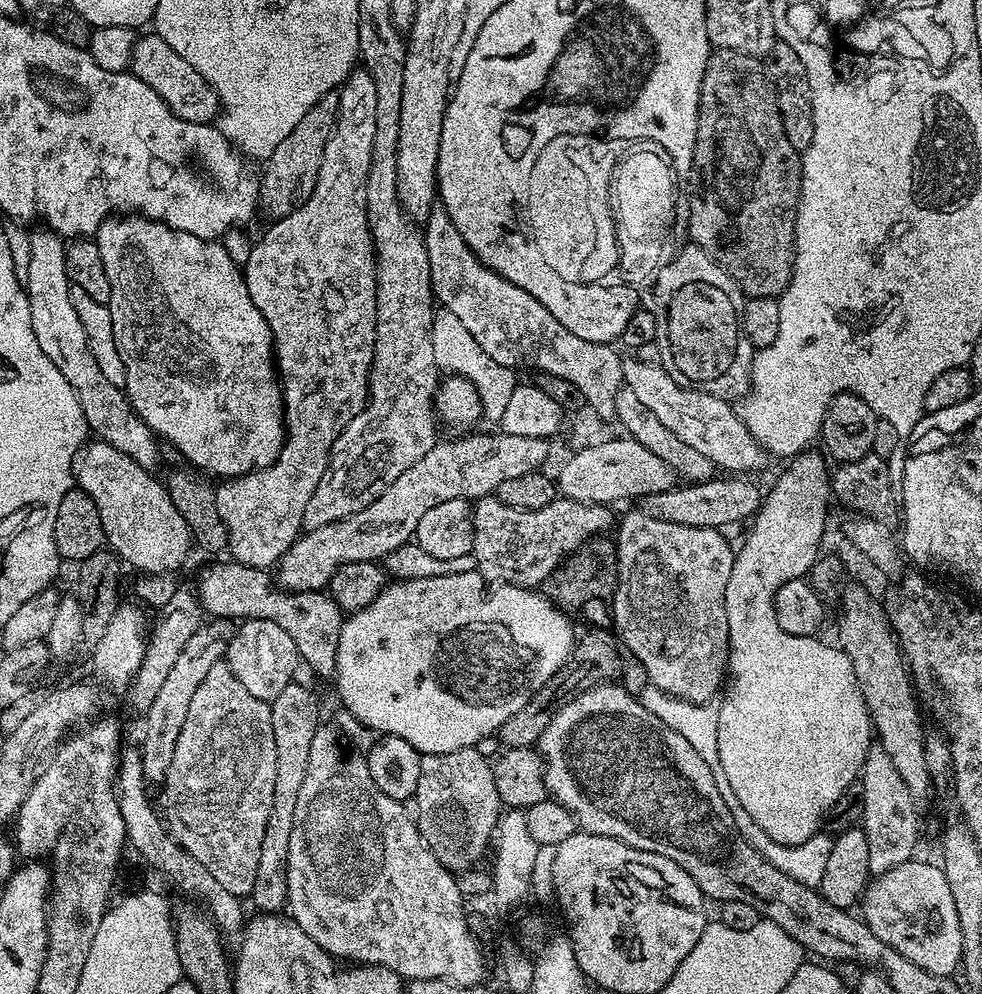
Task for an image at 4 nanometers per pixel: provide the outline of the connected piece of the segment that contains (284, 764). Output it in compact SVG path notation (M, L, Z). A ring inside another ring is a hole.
M293 682L274 698L272 721L274 722L274 802L270 806L270 819L266 822L266 835L262 838L262 854L258 854L258 878L254 878L254 890L250 903L260 914L280 914L288 902L288 851L290 830L294 830L294 806L298 806L298 793L302 791L302 778L306 778L306 762L310 758L310 741L322 727L320 704L316 696L304 684Z

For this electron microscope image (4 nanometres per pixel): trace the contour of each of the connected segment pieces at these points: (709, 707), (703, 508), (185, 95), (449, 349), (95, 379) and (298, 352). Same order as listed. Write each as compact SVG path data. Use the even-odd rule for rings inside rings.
M645 683L643 687L644 689L638 692L640 704L646 706L646 710L650 710L650 714L654 714L654 718L658 718L663 724L670 726L678 734L682 734L682 738L686 738L686 742L690 742L690 746L694 746L694 750L698 750L698 754L706 762L706 766L710 766L710 774L714 774L714 783L718 786L718 794L722 794L722 802L726 802L730 814L734 818L734 826L743 834L746 842L758 851L762 848L776 848L778 842L774 842L774 838L770 838L770 834L766 834L766 830L762 830L762 826L758 826L758 822L754 822L754 818L745 810L742 802L738 802L734 790L730 790L730 782L726 782L726 774L722 774L722 762L718 762L717 705L712 702L706 704L686 702L682 698L674 698L670 694L658 690L658 686L650 683Z
M713 478L701 484L685 483L659 492L653 496L645 496L642 500L643 511L654 518L662 518L666 522L678 522L678 526L698 526L699 528L727 529L727 524L736 524L739 520L751 521L762 503L762 488L751 484L748 478Z
M149 34L137 39L130 71L133 76L142 78L142 82L146 82L146 86L150 86L150 90L154 90L154 94L158 94L158 98L162 98L162 102L166 102L166 106L186 122L206 124L215 121L222 111L218 94L208 85L206 78L202 78L186 58L174 54L161 36Z
M441 307L432 317L432 341L434 342L434 362L441 373L466 378L478 390L478 398L484 410L483 419L498 422L506 414L506 405L510 403L510 394L514 394L518 383L517 373L502 366L474 342L474 334L458 322L450 310Z
M51 230L33 231L30 235L30 270L23 280L23 285L30 302L30 322L34 326L34 338L38 338L38 346L42 346L42 354L58 366L58 374L70 382L70 390L78 398L78 406L82 406L82 414L86 418L91 435L109 444L114 450L126 454L138 466L149 470L155 469L160 460L158 437L148 423L132 409L126 399L123 388L114 386L106 374L98 367L94 354L90 354L90 346L86 342L86 330L82 330L82 322L78 322L78 310L74 310L74 302L70 302L70 281L66 274L65 237Z
M363 66L353 68L347 80L338 89L338 110L336 111L336 125L326 142L326 150L322 154L322 166L318 170L318 178L310 198L303 204L297 204L296 209L288 216L269 223L261 240L257 239L250 250L250 258L242 266L246 290L258 306L262 318L272 331L272 347L274 349L274 363L280 381L280 395L284 398L284 427L286 435L284 445L278 458L270 466L259 468L256 472L248 472L245 476L233 476L225 479L221 488L215 489L218 514L222 514L222 522L226 522L228 531L227 551L232 552L231 559L238 564L245 564L251 568L271 569L280 563L288 547L301 535L304 528L304 515L306 502L310 502L314 490L318 490L318 482L322 482L322 474L328 465L328 453L331 452L338 434L346 430L348 423L368 404L368 374L372 371L374 346L376 345L376 250L372 247L372 232L368 229L366 218L366 178L370 178L370 162L374 154L374 122L378 118L378 94L374 91L374 78L370 76Z

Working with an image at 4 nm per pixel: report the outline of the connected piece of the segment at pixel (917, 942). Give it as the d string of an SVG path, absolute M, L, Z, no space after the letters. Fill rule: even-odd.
M913 858L886 870L864 889L863 904L862 919L866 927L886 942L886 946L902 954L902 958L914 962L914 966L922 966L922 970L935 976L947 977L960 968L962 930L950 895L950 882L946 882L939 863L927 864Z

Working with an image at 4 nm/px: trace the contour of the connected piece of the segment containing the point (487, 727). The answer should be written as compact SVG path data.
M477 571L455 572L434 578L392 582L384 587L382 594L378 594L378 598L374 598L374 602L370 602L370 606L351 613L345 619L342 634L338 638L338 658L334 677L336 692L340 695L345 710L358 723L373 728L376 734L402 738L425 756L450 754L454 750L470 748L475 746L480 739L499 733L502 722L506 722L506 718L518 714L518 710L522 710L522 706L530 702L532 695L543 684L549 684L551 680L561 675L562 669L569 663L574 652L574 635L572 636L572 624L568 621L571 619L539 591L518 588L515 584L493 587L493 592L488 592L487 587L489 588L489 585L484 577Z

